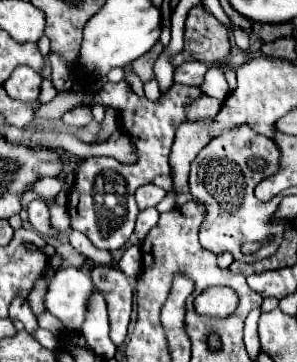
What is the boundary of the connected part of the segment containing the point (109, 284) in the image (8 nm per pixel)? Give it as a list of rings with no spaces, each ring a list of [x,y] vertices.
[[[97,265],[91,271],[93,285],[103,291],[107,297],[107,309],[109,309],[109,325],[111,325],[111,341],[115,345],[121,345],[127,337],[127,327],[132,314],[133,288],[129,285],[123,271],[109,267],[109,265]]]

